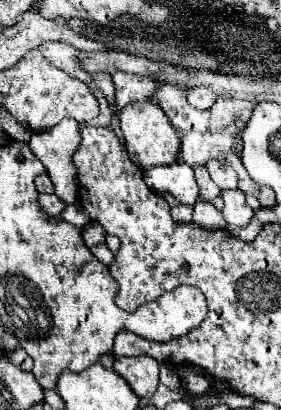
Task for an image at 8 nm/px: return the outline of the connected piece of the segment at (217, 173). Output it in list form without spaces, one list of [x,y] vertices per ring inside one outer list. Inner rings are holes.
[[[211,159],[205,165],[207,165],[211,179],[219,185],[219,189],[235,189],[237,187],[237,173],[229,165],[225,165],[217,159]]]

